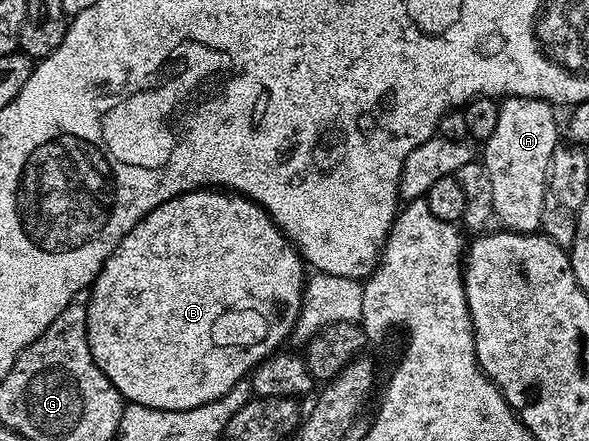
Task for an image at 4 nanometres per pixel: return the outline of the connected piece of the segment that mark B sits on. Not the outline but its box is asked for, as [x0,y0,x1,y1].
[87,188,307,410]

